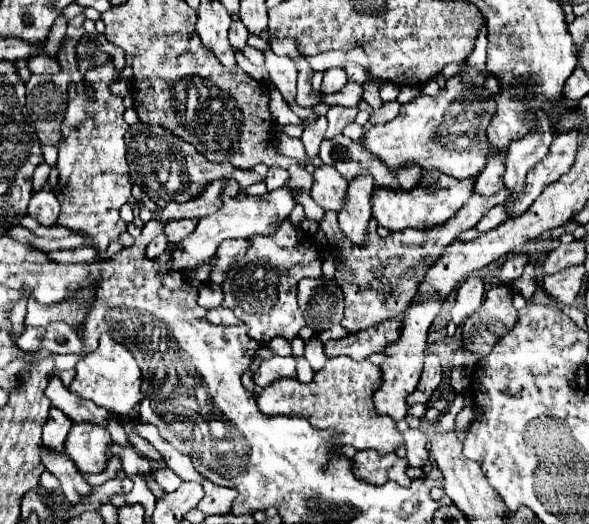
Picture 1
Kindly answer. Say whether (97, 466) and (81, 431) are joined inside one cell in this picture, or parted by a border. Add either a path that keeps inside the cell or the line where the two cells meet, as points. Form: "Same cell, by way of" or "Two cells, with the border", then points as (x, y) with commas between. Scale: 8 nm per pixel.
Same cell, by way of (81, 450)

